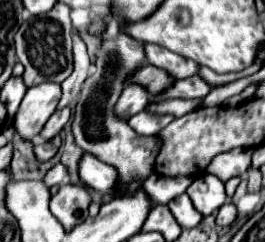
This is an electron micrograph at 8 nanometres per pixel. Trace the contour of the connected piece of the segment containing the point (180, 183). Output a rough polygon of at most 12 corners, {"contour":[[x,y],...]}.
{"contour":[[152,173],[144,181],[148,197],[166,205],[186,193],[192,175],[168,179]]}

